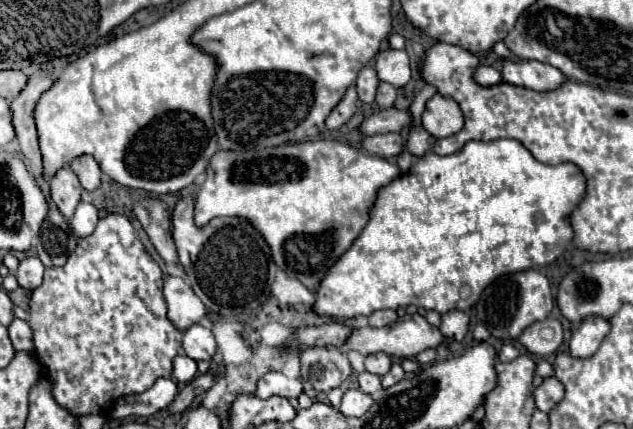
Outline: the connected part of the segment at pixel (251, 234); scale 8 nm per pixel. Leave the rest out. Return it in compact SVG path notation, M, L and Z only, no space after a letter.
M181 199L173 211L173 241L187 281L205 307L217 315L231 317L257 309L265 303L275 279L275 263L263 237L243 219L219 217L205 227L193 223L195 199Z

